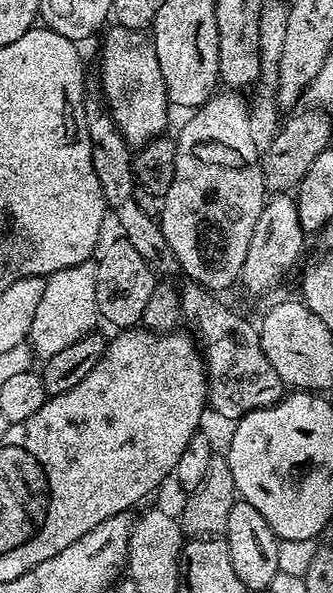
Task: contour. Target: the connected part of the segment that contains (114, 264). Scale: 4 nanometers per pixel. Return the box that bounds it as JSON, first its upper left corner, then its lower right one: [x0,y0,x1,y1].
[97,239,157,331]

